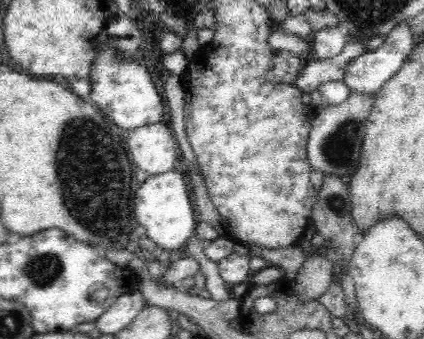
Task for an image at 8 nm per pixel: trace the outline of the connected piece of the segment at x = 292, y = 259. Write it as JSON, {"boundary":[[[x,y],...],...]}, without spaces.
{"boundary":[[[301,241],[287,247],[278,247],[278,249],[267,249],[258,245],[250,245],[248,248],[254,256],[265,259],[272,266],[276,266],[282,272],[283,278],[290,283],[296,281],[296,276],[307,257]]]}

